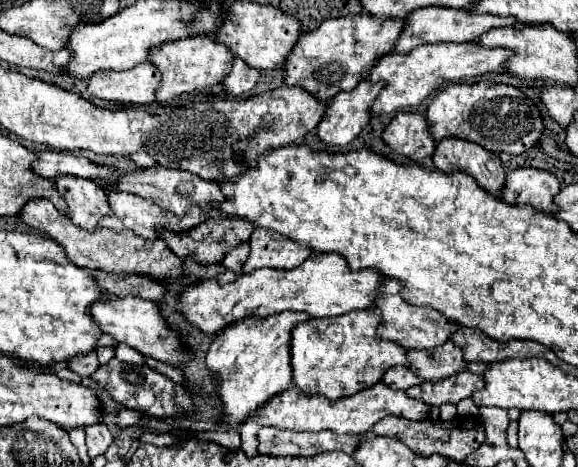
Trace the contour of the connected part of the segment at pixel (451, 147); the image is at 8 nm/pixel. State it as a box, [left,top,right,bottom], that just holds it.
[433,138,505,194]

